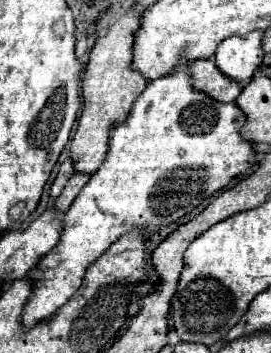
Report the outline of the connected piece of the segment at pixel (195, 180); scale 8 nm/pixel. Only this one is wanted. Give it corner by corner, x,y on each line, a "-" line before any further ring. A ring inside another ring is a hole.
181,62
177,70
157,80
151,80
141,96
135,100
127,120
111,130
109,152
101,168
81,188
71,208
65,212
65,232
57,246
41,260
41,264
29,274
33,280
33,294
23,310
25,330
33,328
39,320
59,310
81,286
85,270
125,232
135,226
141,228
163,228
189,214
201,202
223,190
235,176
247,172
255,162
255,150
249,140
243,140
239,130
245,122
243,112
237,104
217,102
205,92
195,90
189,72
189,62

